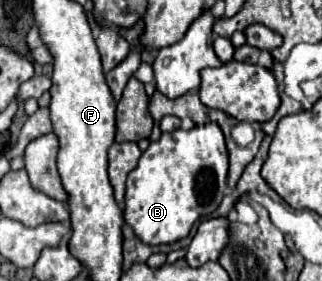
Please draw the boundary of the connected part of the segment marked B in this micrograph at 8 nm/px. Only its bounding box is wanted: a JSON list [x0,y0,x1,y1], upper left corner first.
[125,122,229,244]

